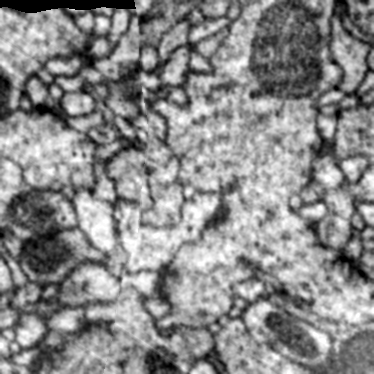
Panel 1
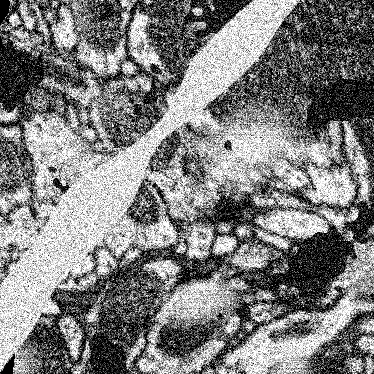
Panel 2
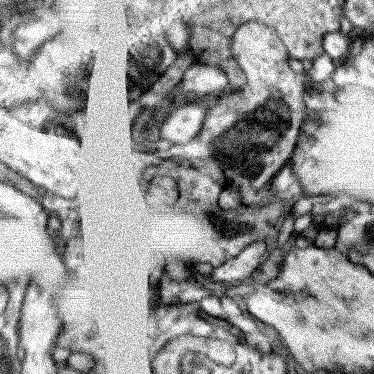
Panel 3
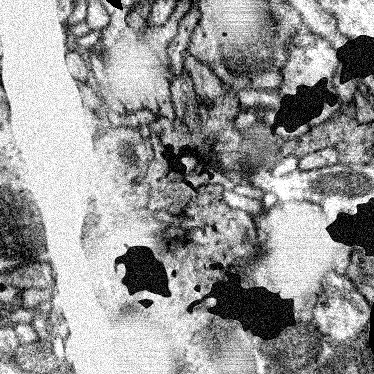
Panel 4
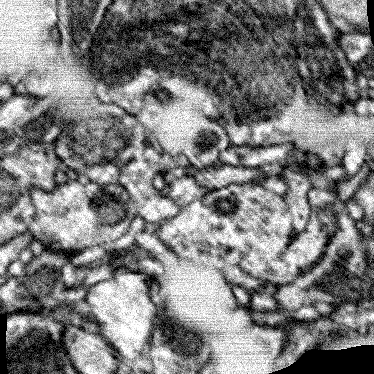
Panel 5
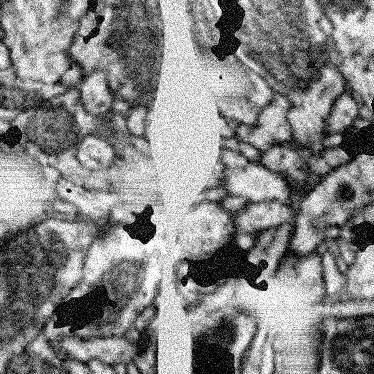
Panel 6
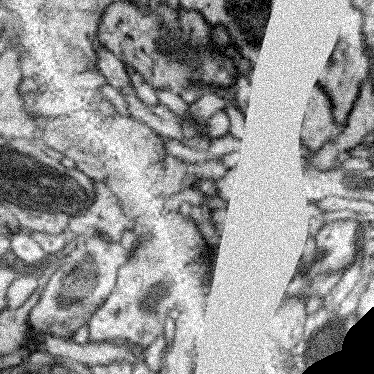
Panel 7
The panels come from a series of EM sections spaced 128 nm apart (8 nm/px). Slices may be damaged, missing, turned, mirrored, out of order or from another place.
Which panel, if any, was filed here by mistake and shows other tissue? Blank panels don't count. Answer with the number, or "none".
3

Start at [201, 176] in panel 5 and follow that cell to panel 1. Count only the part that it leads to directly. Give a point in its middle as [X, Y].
[351, 55]

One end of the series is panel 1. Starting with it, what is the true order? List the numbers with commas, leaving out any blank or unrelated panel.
1, 4, 7, 6, 2, 5

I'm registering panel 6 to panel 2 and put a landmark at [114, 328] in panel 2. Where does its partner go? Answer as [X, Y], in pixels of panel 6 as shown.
[12, 304]

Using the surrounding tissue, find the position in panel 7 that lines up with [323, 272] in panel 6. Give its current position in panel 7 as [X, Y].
[371, 248]

